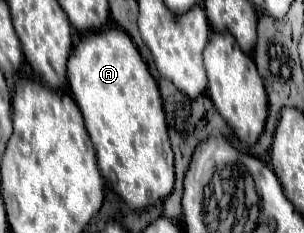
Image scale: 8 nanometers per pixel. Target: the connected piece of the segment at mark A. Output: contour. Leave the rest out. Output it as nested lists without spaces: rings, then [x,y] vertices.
[[[105,27],[81,37],[67,63],[69,89],[85,117],[87,133],[95,145],[99,169],[106,185],[119,193],[129,209],[143,209],[167,197],[173,189],[173,151],[167,137],[167,123],[157,81],[147,69],[137,45],[121,27]]]

